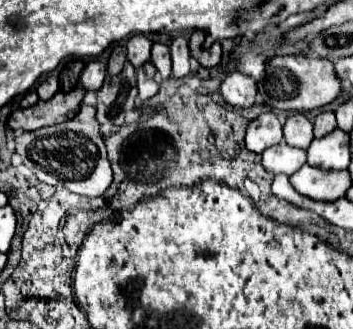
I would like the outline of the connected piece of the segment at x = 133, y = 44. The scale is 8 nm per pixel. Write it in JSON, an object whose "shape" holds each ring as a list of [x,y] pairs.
{"shape":[[[136,34],[136,36],[132,36],[132,38],[128,40],[128,44],[126,44],[128,60],[130,60],[136,68],[150,60],[150,50],[152,50],[152,40],[146,38],[144,34]]]}

